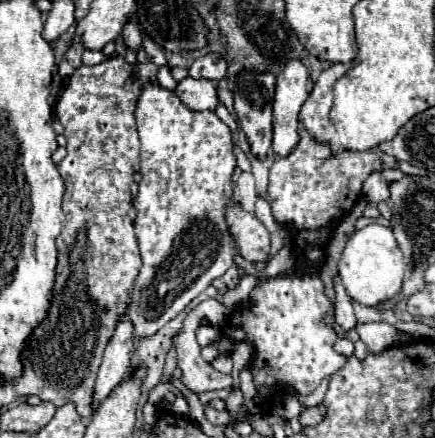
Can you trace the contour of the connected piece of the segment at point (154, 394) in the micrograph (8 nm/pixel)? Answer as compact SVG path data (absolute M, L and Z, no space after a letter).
M159 383L154 389L152 389L148 393L148 400L147 402L153 402L153 404L156 405L156 403L165 397L165 392L170 391L176 395L181 395L181 391L177 390L171 383Z

